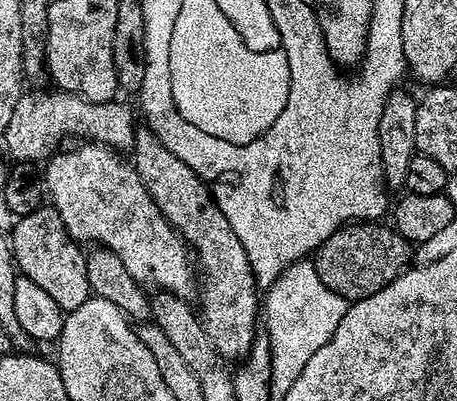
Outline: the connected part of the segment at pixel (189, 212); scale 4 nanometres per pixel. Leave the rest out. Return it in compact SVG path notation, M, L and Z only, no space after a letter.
M136 128L134 153L133 164L141 183L145 183L145 187L149 191L153 203L157 203L161 215L165 215L168 223L182 235L193 254L193 261L197 266L199 276L197 309L201 314L201 320L209 339L213 339L213 347L217 347L217 351L222 357L246 358L247 352L251 350L251 345L257 336L255 324L260 324L261 321L261 287L255 281L255 272L251 269L245 247L241 247L241 239L237 239L233 227L229 227L229 219L225 219L225 215L221 215L222 208L217 207L211 194L211 186L195 174L193 167L189 167L189 163L181 163L181 159L177 159L177 155L173 155L173 151L169 151L169 147L165 147L165 143L161 143L161 139L157 139L157 135L153 135L151 129Z

